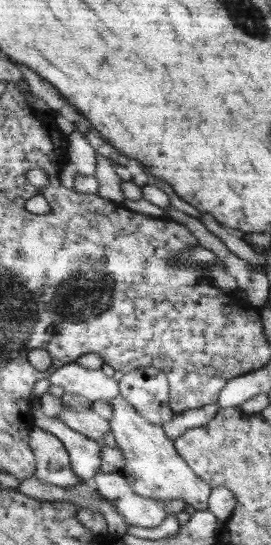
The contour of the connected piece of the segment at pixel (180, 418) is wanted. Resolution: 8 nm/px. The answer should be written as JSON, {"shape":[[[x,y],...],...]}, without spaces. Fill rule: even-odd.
{"shape":[[[214,403],[203,406],[202,408],[185,410],[180,414],[170,417],[168,421],[161,424],[161,427],[164,429],[166,436],[175,441],[188,429],[206,426],[216,416],[219,409],[219,406]]]}

